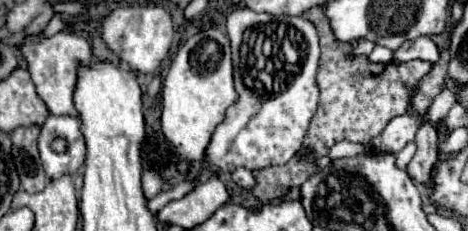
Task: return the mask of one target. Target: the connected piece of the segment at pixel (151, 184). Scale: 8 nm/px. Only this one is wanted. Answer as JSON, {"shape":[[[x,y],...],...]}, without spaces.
{"shape":[[[147,168],[143,174],[143,188],[145,188],[145,196],[151,200],[153,196],[157,196],[163,190],[163,178],[155,168]]]}

